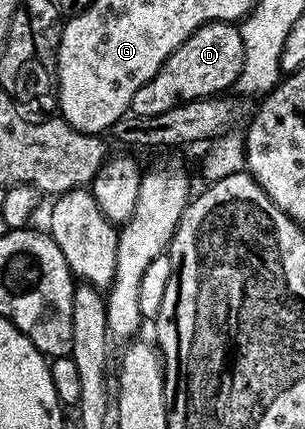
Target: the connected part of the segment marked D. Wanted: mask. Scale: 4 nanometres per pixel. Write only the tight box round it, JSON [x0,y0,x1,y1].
[130,23,244,117]

